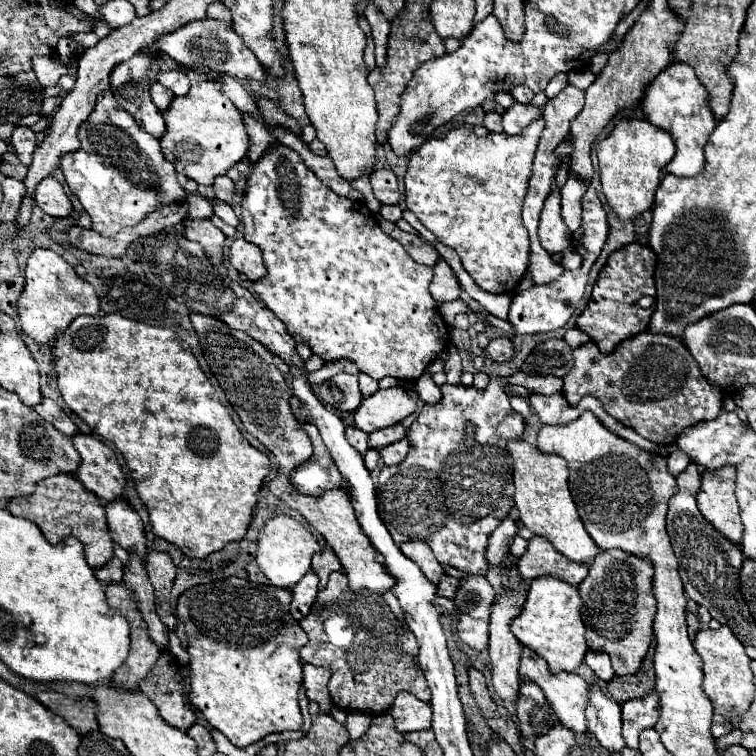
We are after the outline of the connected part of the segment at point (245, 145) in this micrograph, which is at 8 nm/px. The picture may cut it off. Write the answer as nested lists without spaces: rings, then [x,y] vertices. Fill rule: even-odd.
[[[204,79],[204,81],[194,81],[190,91],[182,97],[174,97],[172,105],[164,111],[164,121],[166,121],[166,133],[160,139],[160,147],[164,157],[174,163],[176,171],[180,175],[186,175],[188,179],[194,179],[198,185],[212,185],[218,175],[226,175],[226,171],[242,161],[250,149],[250,139],[244,129],[242,113],[234,107],[234,103],[222,93],[220,79]]]

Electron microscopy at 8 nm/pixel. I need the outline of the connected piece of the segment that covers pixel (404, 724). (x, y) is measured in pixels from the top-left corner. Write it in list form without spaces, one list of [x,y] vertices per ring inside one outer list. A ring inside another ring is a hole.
[[[400,691],[396,701],[390,707],[390,715],[394,717],[396,729],[400,733],[424,731],[424,729],[430,729],[432,709],[428,703],[416,699],[412,693]]]

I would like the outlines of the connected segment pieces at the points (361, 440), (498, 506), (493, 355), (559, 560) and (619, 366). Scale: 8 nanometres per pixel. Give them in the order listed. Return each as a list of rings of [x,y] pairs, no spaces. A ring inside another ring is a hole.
[[[346,427],[346,439],[356,451],[360,451],[362,455],[366,453],[366,449],[368,449],[368,433],[360,431],[358,427]]]
[[[492,377],[486,389],[476,389],[476,387],[464,387],[464,385],[450,385],[444,383],[440,385],[442,391],[442,399],[434,405],[424,405],[420,415],[416,417],[416,421],[412,423],[410,431],[406,433],[406,437],[410,439],[410,453],[406,457],[404,463],[394,465],[394,467],[384,467],[380,477],[378,477],[378,489],[376,489],[376,497],[378,497],[378,513],[384,521],[384,525],[388,527],[392,539],[396,545],[402,545],[406,541],[424,541],[436,555],[436,559],[440,561],[442,569],[446,575],[454,577],[454,579],[462,579],[468,575],[486,575],[488,573],[488,563],[484,557],[486,545],[488,545],[488,537],[490,533],[500,525],[500,521],[504,521],[504,517],[510,515],[510,511],[514,509],[514,483],[512,483],[512,459],[508,457],[508,449],[506,449],[506,441],[512,437],[522,437],[524,431],[524,417],[520,413],[516,413],[510,407],[510,397],[504,393],[504,385],[506,381],[500,377]]]
[[[496,337],[486,347],[486,353],[494,361],[510,361],[514,357],[514,347],[508,337]]]
[[[532,537],[526,553],[518,561],[518,569],[526,581],[542,575],[554,575],[574,587],[586,577],[588,567],[588,563],[576,563],[568,557],[562,557],[562,553],[558,553],[554,545],[544,537]]]
[[[642,331],[638,333],[638,337],[620,343],[616,351],[610,355],[600,353],[598,345],[592,341],[574,349],[574,367],[564,377],[562,395],[568,399],[570,405],[576,405],[584,395],[598,397],[614,419],[618,419],[626,427],[632,427],[644,439],[656,445],[672,445],[686,427],[704,419],[714,419],[722,409],[720,389],[702,375],[698,363],[694,361],[686,345],[678,337],[670,337],[664,333],[650,333],[650,331]]]

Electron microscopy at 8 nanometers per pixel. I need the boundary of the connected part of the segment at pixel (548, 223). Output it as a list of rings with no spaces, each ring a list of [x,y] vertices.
[[[556,185],[552,187],[552,193],[544,203],[540,225],[538,225],[538,237],[542,247],[550,255],[562,253],[570,245],[570,229],[566,227],[560,215],[560,191]]]

